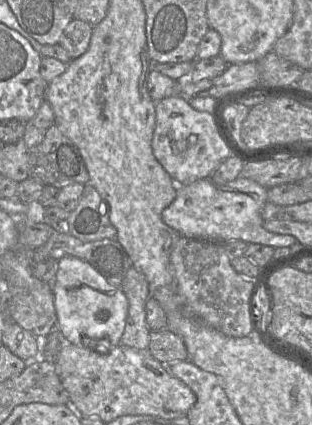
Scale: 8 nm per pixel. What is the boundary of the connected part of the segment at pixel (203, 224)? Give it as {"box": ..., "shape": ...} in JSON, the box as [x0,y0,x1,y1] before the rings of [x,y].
{"box":[162,176,296,248],"shape":[[[240,176],[227,184],[217,184],[210,178],[197,180],[187,185],[178,184],[175,199],[162,211],[162,220],[167,226],[187,238],[216,243],[241,240],[247,244],[262,244],[273,248],[288,247],[296,243],[295,237],[271,233],[263,226],[262,208],[267,202],[268,189],[270,188]]]}

